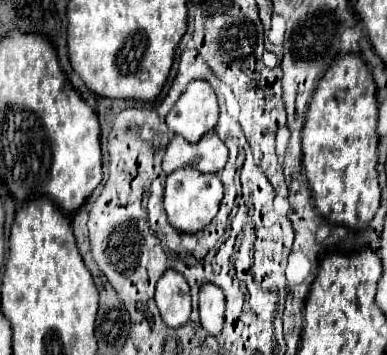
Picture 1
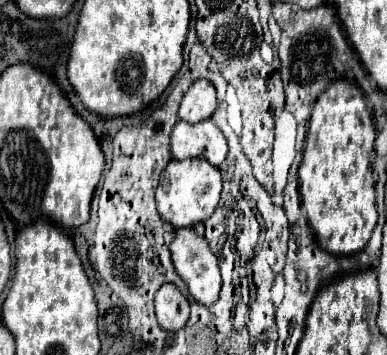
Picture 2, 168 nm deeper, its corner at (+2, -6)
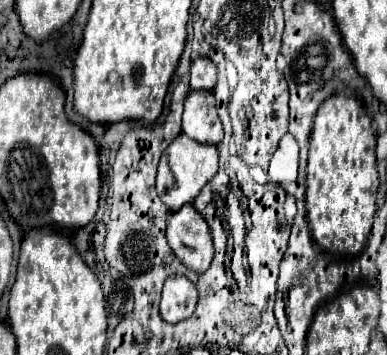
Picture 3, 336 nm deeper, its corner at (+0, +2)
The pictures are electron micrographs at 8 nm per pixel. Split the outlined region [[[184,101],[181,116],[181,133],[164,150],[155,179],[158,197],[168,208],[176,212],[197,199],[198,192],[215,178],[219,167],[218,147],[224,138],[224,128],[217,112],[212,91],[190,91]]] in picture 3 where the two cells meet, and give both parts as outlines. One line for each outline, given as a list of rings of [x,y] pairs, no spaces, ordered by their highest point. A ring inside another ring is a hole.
[[[190,91],[184,101],[181,133],[198,143],[219,145],[224,128],[217,112],[212,91]]]
[[[180,133],[164,150],[155,179],[155,188],[158,197],[168,208],[169,213],[176,212],[186,204],[197,199],[198,192],[215,178],[219,167],[218,147],[214,144],[198,143],[184,133]]]

